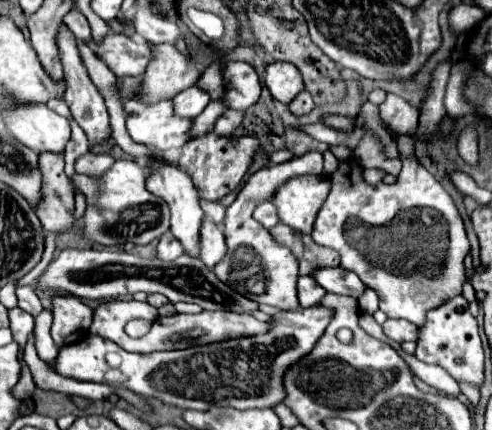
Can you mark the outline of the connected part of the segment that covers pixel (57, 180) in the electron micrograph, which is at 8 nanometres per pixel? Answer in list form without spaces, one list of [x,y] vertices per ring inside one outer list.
[[[52,153],[40,155],[40,169],[44,169],[44,201],[36,207],[36,215],[42,221],[44,231],[66,233],[74,229],[74,189],[70,179],[64,175],[64,157],[52,157]]]

